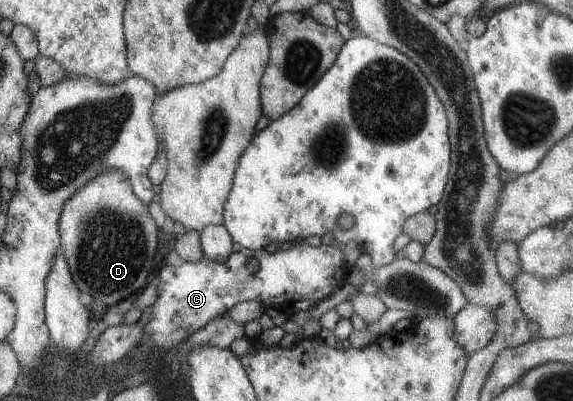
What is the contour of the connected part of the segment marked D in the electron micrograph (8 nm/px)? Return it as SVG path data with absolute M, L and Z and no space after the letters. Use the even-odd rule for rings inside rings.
M117 169L99 173L63 203L57 224L60 250L79 292L88 294L107 307L114 307L149 284L153 254L157 247L158 227L149 215L147 204L135 199L135 195L131 193L129 179Z

